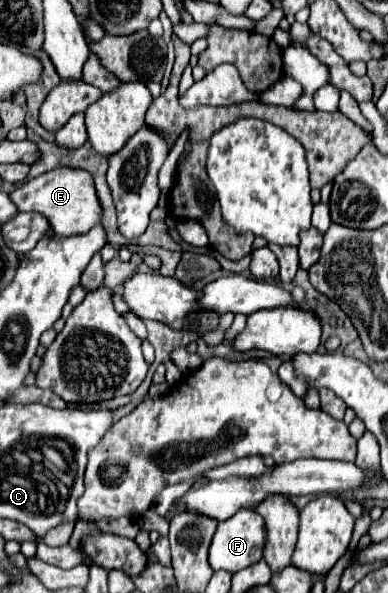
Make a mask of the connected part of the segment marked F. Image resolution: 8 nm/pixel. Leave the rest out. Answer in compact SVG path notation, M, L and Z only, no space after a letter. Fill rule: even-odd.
M237 511L237 515L225 523L217 525L213 535L213 543L209 547L209 565L213 571L229 571L237 573L263 557L265 547L265 525L261 523L261 515L257 511Z

